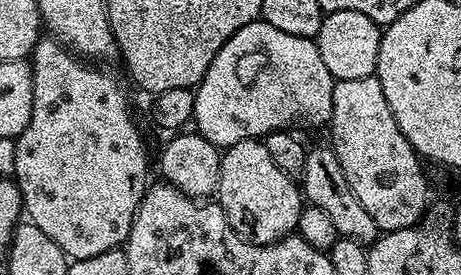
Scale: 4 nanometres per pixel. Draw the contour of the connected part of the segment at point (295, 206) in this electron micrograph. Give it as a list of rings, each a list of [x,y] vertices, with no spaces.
[[[262,140],[242,141],[226,146],[222,150],[219,162],[221,163],[221,179],[217,190],[217,203],[225,211],[229,219],[229,227],[237,231],[239,237],[252,241],[254,245],[271,245],[280,241],[282,237],[290,237],[298,230],[299,216],[305,204],[305,198],[297,184],[296,178],[290,177],[273,159],[263,145]]]

